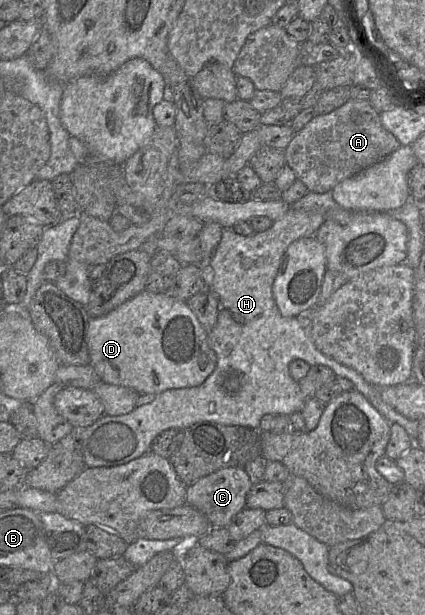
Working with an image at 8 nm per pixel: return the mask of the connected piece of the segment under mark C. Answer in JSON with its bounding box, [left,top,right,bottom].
[186,468,252,528]

